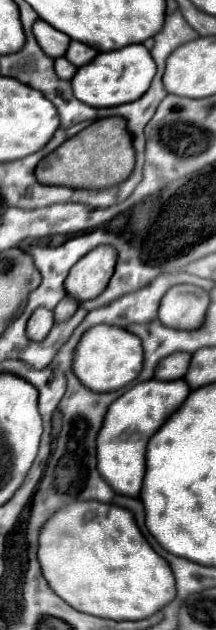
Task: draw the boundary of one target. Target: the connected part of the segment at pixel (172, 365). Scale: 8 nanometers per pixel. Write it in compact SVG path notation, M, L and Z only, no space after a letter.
M171 354L157 364L155 378L157 380L179 380L185 376L191 362L191 354Z

